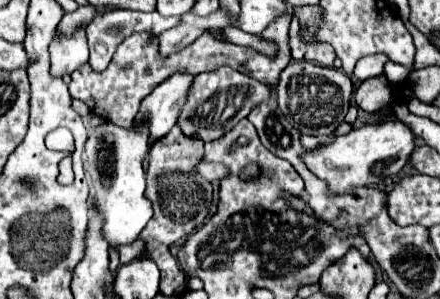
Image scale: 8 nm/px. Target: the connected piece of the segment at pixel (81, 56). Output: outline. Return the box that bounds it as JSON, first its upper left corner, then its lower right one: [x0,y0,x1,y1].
[49,30,89,78]

